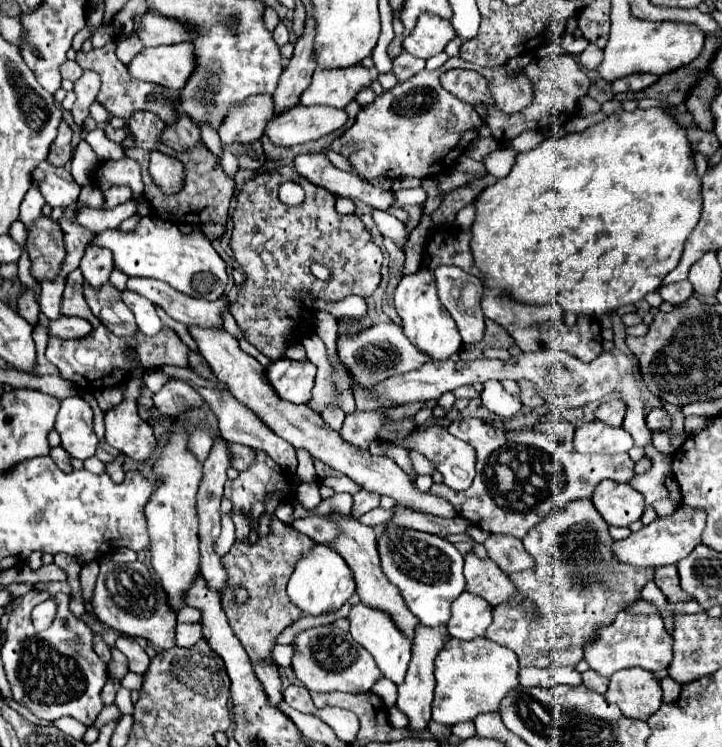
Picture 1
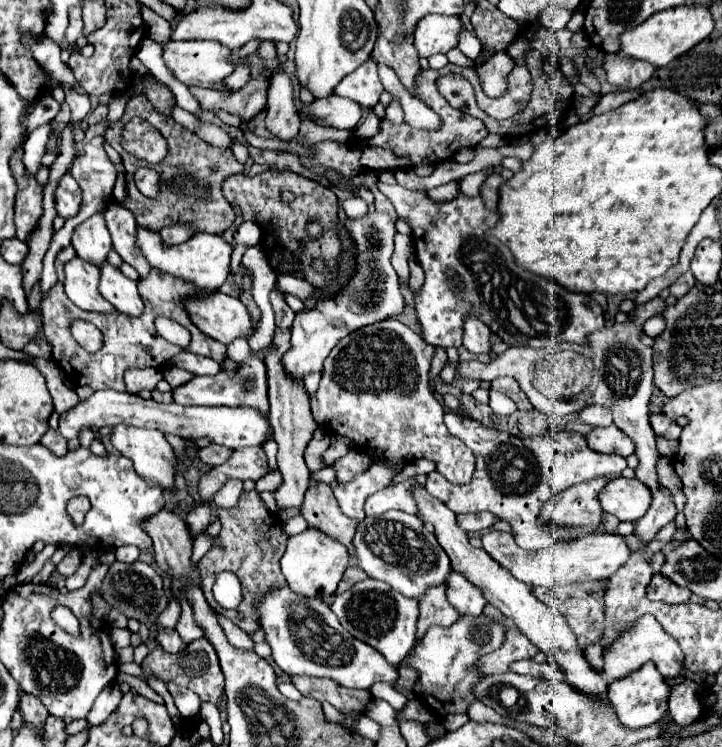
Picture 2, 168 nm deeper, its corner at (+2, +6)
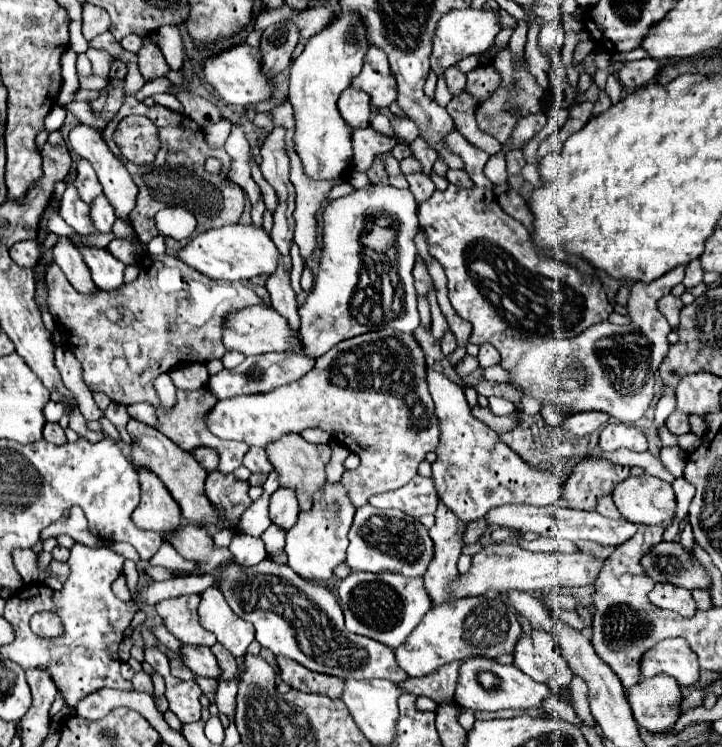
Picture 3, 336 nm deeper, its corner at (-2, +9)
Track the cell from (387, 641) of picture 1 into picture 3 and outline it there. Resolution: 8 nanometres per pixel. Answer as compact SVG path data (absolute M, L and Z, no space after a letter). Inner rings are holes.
M353 571L339 583L339 601L345 613L345 627L351 633L367 635L391 649L407 641L421 617L431 609L423 579L407 579L397 573L361 573Z

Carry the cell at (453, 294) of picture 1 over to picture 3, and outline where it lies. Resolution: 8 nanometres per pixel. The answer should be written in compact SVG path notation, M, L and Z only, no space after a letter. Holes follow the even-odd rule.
M481 343L477 359L479 359L479 365L481 365L481 367L491 367L491 365L499 363L501 357L499 357L499 351L497 351L491 343Z

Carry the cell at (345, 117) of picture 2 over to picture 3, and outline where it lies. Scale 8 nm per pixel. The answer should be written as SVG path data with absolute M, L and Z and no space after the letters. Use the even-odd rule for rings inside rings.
M349 87L341 93L337 107L339 107L339 113L345 117L345 121L351 127L369 127L371 103L369 103L367 93Z

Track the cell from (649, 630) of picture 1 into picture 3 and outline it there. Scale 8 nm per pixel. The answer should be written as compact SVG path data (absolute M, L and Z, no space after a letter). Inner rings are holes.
M663 639L659 645L649 649L639 663L641 677L653 677L665 673L677 679L679 685L693 685L699 681L697 655L683 639Z

